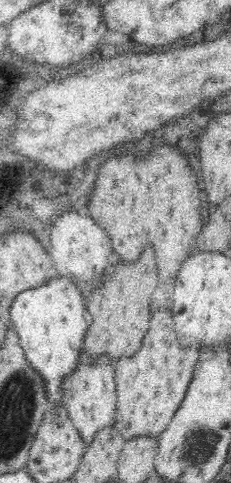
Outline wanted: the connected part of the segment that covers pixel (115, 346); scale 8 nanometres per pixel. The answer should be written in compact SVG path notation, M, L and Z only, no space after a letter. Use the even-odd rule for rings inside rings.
M146 251L142 255L142 259L138 261L138 265L136 263L134 265L118 263L114 269L116 271L110 277L110 281L106 281L102 287L92 291L88 297L88 303L86 303L86 309L90 311L90 315L94 315L94 325L90 327L90 332L86 332L83 348L84 358L90 364L102 355L108 355L114 365L120 357L136 355L138 349L142 347L144 335L148 331L148 321L150 321L150 315L148 315L150 297L148 295L158 285L154 253Z

